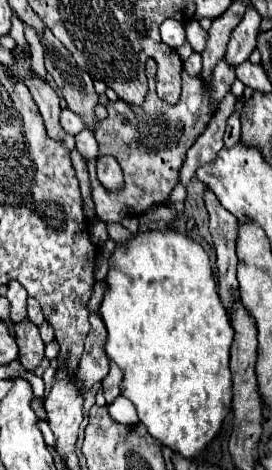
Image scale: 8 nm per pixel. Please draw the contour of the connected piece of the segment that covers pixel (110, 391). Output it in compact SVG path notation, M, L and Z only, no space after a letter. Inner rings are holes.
M111 364L111 370L109 374L105 376L105 380L101 382L103 384L103 394L105 394L105 400L111 404L121 392L119 392L119 384L121 384L123 376L121 376L121 368L117 368L117 364Z

